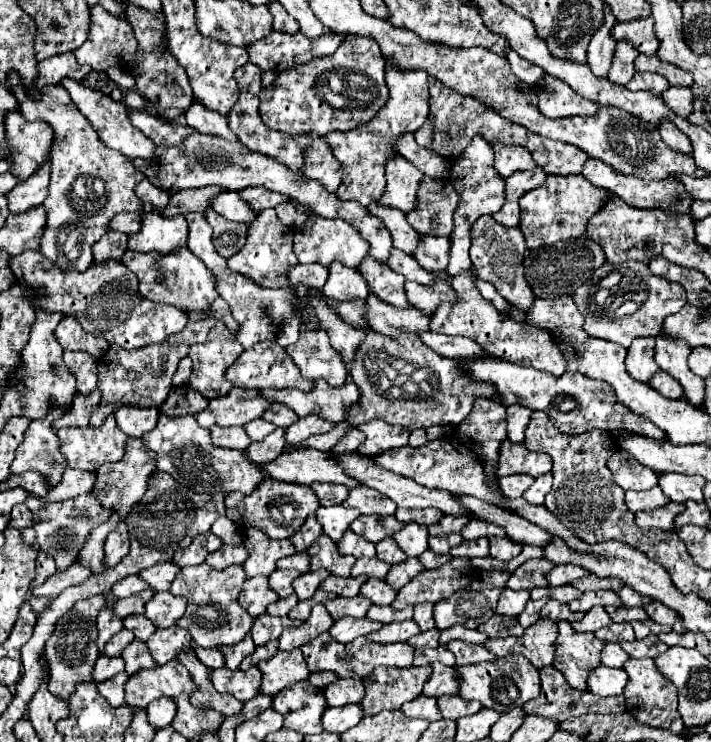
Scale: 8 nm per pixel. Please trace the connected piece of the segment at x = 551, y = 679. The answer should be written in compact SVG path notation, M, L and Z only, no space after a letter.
M545 666L539 670L541 672L541 694L529 702L523 704L523 710L525 714L533 714L533 716L543 716L543 718L551 718L551 720L557 720L559 724L565 722L565 720L571 720L571 718L577 718L577 716L583 716L583 714L619 714L619 712L625 712L627 706L625 706L625 696L611 696L611 698L601 698L601 696L595 696L591 692L579 692L579 690L573 690L563 674L559 674L553 666Z

